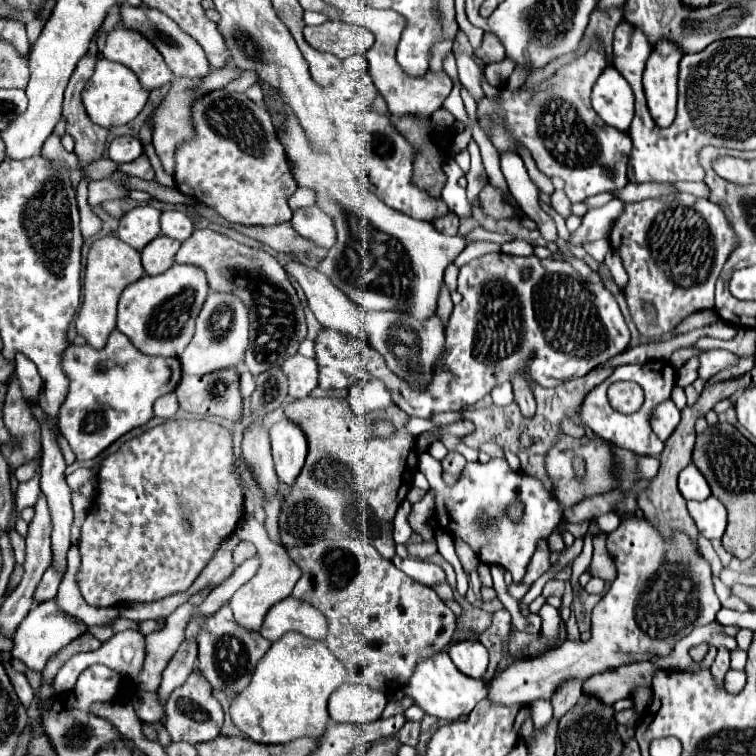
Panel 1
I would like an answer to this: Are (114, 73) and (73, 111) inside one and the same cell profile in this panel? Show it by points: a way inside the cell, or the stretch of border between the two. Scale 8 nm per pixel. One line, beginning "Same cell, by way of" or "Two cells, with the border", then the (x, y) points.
Two cells, with the border (99, 56), (93, 74), (82, 90), (81, 99), (84, 103), (85, 113), (88, 114), (90, 120), (98, 126), (109, 129)

